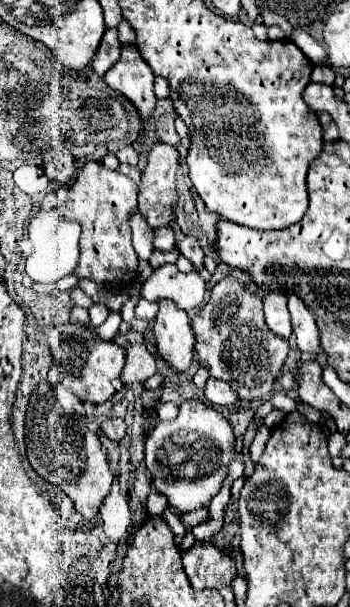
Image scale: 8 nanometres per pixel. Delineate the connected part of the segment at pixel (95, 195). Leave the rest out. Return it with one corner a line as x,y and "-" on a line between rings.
87,162
71,186
65,202
57,208
65,218
81,222
81,258
75,276
97,284
127,286
137,276
137,254
131,246
129,218
137,210
139,186
121,172
107,170
101,162

